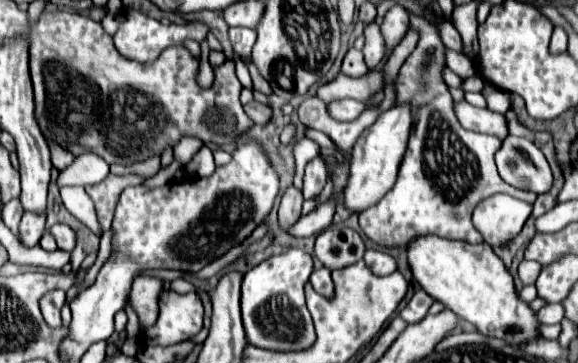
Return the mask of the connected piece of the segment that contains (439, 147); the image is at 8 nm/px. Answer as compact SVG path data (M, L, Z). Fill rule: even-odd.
M410 16L410 28L416 28L420 32L420 40L418 40L418 48L408 56L408 60L402 64L402 68L398 72L396 102L412 102L412 106L416 108L416 122L410 132L408 150L400 164L396 184L374 206L360 212L360 228L372 242L376 242L380 246L402 246L418 236L428 236L428 234L436 234L436 236L442 236L448 240L464 240L470 244L480 244L482 236L478 234L478 230L474 228L474 224L470 220L472 210L480 200L502 192L502 194L510 194L514 198L522 198L524 202L532 204L536 200L536 194L512 188L498 176L498 170L494 164L494 154L502 146L500 138L494 138L490 134L470 132L458 124L458 118L456 118L454 106L452 106L454 100L448 92L448 86L442 80L444 44L438 36L436 26L424 18Z

